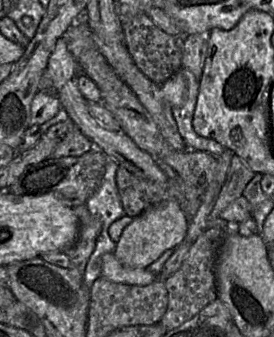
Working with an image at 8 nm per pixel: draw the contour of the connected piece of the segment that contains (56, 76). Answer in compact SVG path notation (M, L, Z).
M59 38L49 56L45 74L53 82L55 94L61 91L66 82L80 73L80 66L69 52L64 38Z

